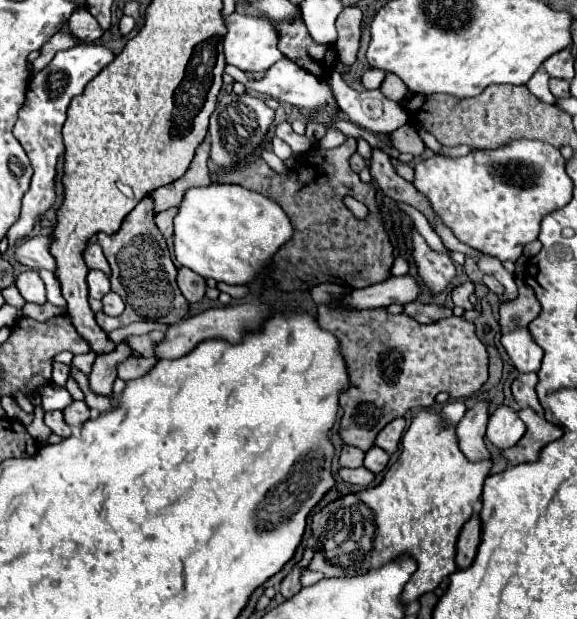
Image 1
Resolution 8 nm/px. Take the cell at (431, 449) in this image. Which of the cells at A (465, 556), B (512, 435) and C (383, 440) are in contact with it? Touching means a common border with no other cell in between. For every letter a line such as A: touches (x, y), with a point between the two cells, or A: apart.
A: touches (457, 539)
B: touches (486, 424)
C: touches (401, 437)

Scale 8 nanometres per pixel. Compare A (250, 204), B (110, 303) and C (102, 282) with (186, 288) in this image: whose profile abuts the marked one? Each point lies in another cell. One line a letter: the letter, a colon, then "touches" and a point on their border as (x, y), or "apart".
A: touches (195, 272)
B: apart
C: apart

